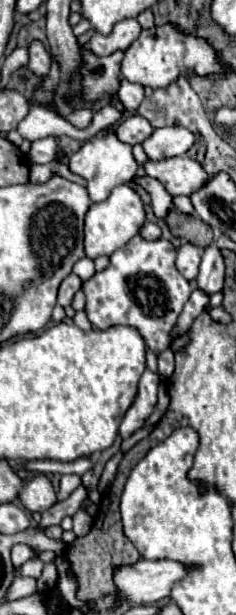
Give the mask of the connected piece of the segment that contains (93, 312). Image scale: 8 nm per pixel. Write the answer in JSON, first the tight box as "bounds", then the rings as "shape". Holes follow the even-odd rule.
{"bounds":[83,236,191,354],"shape":[[[135,236],[115,250],[109,266],[83,282],[83,292],[87,296],[85,312],[91,324],[99,330],[111,326],[133,326],[155,354],[171,344],[171,328],[189,300],[191,290],[191,284],[175,268],[173,244],[169,240],[147,242],[141,236]],[[135,276],[139,276],[139,282],[133,280]]]}

